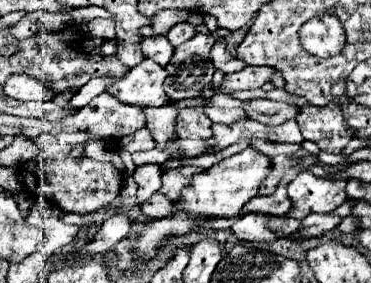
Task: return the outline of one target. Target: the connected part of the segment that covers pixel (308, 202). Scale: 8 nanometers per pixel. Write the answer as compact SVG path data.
M305 170L299 178L295 178L287 190L293 200L289 218L305 218L311 212L333 212L337 206L347 202L347 180L315 176Z

